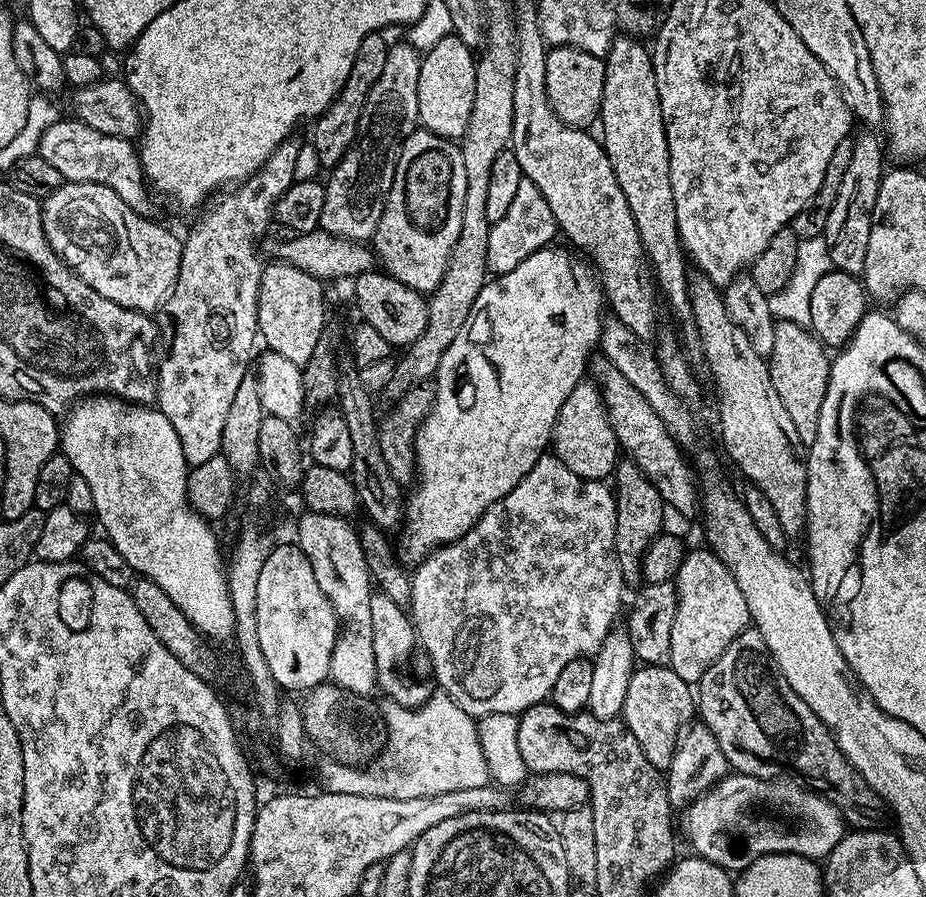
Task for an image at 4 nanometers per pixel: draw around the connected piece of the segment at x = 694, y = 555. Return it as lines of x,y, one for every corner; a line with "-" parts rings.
701,546
685,555
676,579
676,613
670,630
670,658
668,664
688,684
699,685
710,665
749,627
746,598
738,590
738,582
730,574
727,564
707,547

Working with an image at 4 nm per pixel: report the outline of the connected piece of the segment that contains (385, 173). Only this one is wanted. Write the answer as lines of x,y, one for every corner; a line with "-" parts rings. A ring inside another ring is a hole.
408,42
393,43
386,54
386,63
378,82
370,90
366,98
366,106
362,106
362,114
358,118
358,130
352,145
342,154
342,158
327,173
328,180
324,184
324,201
322,202
322,218
320,228
332,235
354,241
371,241
376,234
376,227
382,218
382,210
386,198
390,194
390,186
394,182
394,170
398,162
398,154
411,132
420,124
418,114
418,74
420,73
421,53

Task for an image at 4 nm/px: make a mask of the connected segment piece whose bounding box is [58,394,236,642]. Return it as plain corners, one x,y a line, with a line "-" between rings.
93,394
84,397
82,400
77,400
68,409
62,420
58,448
72,464
73,473
86,478
87,484
90,485
90,491
94,494
95,519
100,519
100,524
104,527
103,535
116,547
118,554
122,554
122,558
126,558
126,562
132,567
133,573
139,574
143,579
158,582
158,586
162,586
162,590
166,590
166,595
170,598
170,602
174,602
174,606
178,606
178,610
182,610
182,614
186,614
188,621
196,627
196,631
201,636
212,642
217,642
216,640
231,641
236,631
236,623
234,622
234,610
228,593
226,564
223,559
220,561
220,544
216,541
215,534
212,533
213,525
188,503
190,465
182,454
182,442
178,442
178,433
174,431
174,426
170,426
170,418
166,418
166,414
162,414
160,409
155,406
130,404
127,400
118,399
117,396

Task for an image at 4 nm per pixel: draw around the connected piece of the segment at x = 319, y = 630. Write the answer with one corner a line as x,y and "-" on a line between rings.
277,543
269,552
258,574
256,621
258,622
258,646
262,646
266,666
280,689
292,694
298,694
296,692
304,694
308,689
316,688
329,679
328,666
333,644
336,641
338,621
326,594
322,594
318,586
318,578
314,578
314,570
306,554
302,554
302,550
295,543

